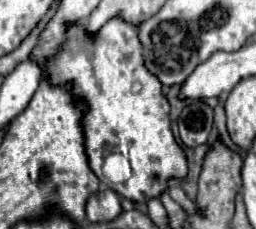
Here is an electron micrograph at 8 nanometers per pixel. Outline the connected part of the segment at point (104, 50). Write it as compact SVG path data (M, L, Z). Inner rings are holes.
M122 16L110 18L96 34L90 34L82 22L72 22L66 26L64 32L64 42L58 46L56 54L50 56L42 64L42 78L50 86L70 86L70 94L74 96L76 102L84 102L88 108L82 116L82 130L84 130L84 148L88 156L88 164L92 172L104 182L108 188L118 192L120 196L142 204L148 202L150 198L160 198L164 192L168 192L168 180L184 180L188 176L188 160L184 150L178 146L174 140L174 132L170 126L170 104L166 96L162 94L162 84L158 76L154 76L146 66L144 66L144 54L142 54L142 44L138 38L138 26L126 22ZM112 152L118 152L130 160L132 166L132 176L130 180L122 184L112 184L104 178L102 174L102 164L104 158Z

